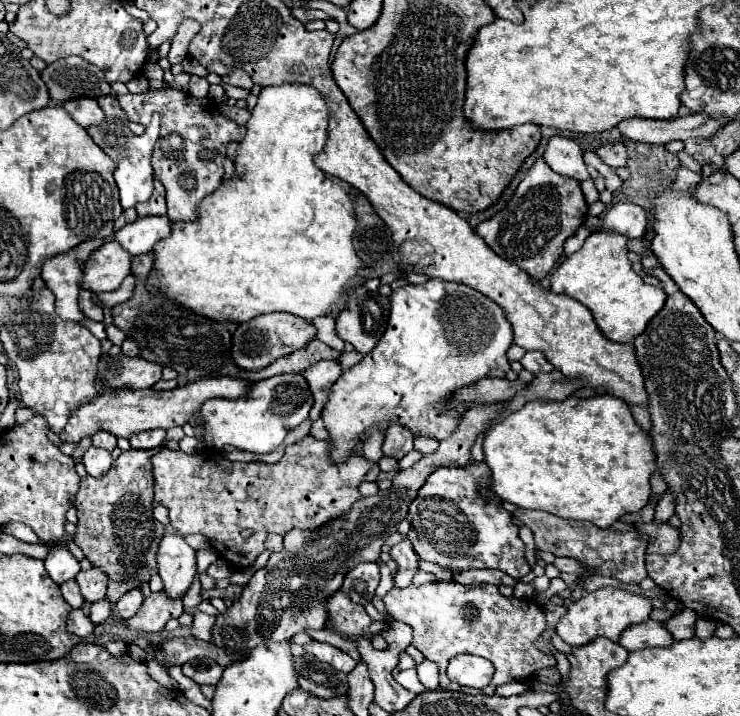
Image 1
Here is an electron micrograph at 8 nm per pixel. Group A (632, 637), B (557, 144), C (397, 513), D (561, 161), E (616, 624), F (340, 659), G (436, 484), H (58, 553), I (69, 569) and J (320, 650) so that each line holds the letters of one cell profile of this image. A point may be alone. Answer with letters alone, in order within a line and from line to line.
A
B D
C
E
F J
G
H I

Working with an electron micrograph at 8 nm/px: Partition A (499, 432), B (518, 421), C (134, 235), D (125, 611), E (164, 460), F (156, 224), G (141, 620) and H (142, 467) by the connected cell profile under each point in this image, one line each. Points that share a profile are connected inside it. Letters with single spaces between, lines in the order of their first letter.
A B
C F
D
E
G
H

